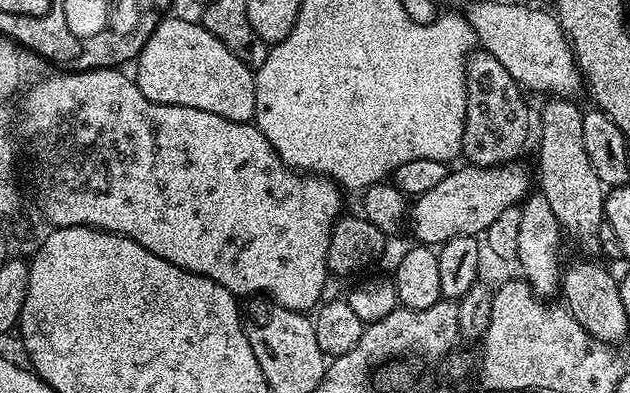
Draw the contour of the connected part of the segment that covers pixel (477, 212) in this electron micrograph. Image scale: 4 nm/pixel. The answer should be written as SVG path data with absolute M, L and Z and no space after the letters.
M519 161L503 166L474 166L464 164L461 170L453 169L442 184L430 192L415 195L410 206L410 226L417 243L439 247L459 234L480 236L506 209L519 207L530 193L528 174Z

